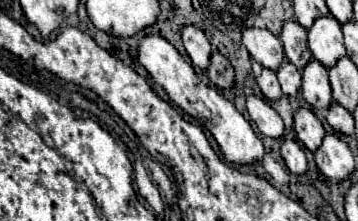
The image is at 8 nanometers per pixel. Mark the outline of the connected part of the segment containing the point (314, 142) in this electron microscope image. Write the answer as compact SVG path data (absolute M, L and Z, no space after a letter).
M300 107L294 113L294 129L296 129L300 143L310 151L316 151L320 147L322 137L326 133L320 119L310 109L304 109L304 107Z

